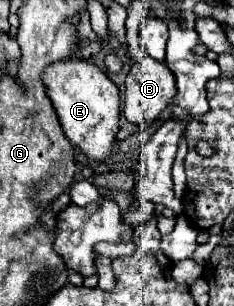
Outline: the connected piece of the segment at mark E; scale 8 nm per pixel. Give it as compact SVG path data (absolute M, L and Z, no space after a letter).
M67 59L47 65L43 85L55 107L65 137L77 143L89 159L105 161L115 153L115 135L119 131L119 89L91 61Z

